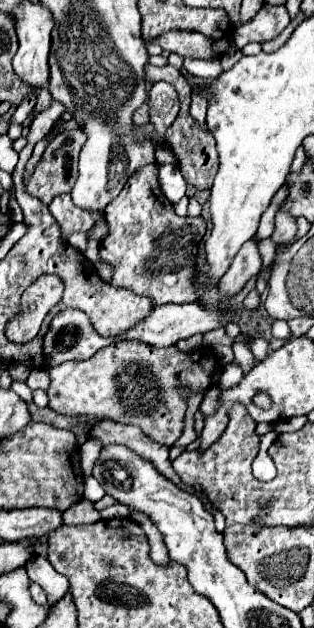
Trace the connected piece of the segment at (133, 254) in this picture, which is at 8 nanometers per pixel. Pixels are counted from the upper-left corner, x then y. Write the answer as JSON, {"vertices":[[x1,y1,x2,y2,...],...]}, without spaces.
{"vertices":[[156,164,144,166,142,170,138,170,138,174,130,176,130,180,122,188,122,192,104,210,104,218,110,224,110,234,100,244,100,248,102,248,100,256,102,256,102,260,106,260,114,266,112,286,130,288,136,294,154,298,154,304,168,304,168,302,186,304,186,302,194,302,194,298,198,300,198,288,194,284,196,272,198,272,196,258,198,258,198,246,206,234,206,220,204,220,204,216,174,218,175,216,177,215,173,204,170,202,169,206,166,196,161,192]]}

